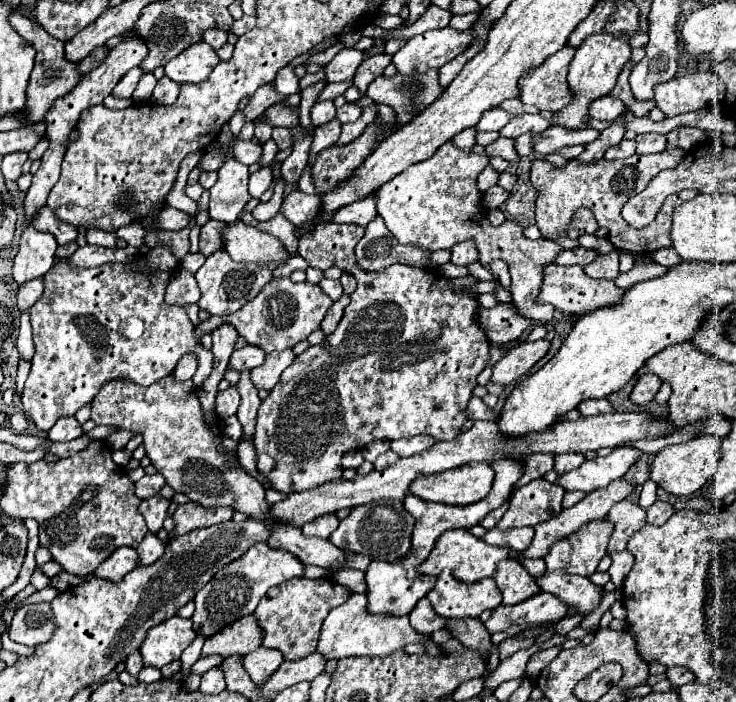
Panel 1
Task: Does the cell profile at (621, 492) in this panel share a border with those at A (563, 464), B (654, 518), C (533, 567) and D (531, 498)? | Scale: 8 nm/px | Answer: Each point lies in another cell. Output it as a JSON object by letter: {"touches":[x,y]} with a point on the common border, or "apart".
{"A":"apart","B":"apart","C":{"touches":[531,558]},"D":{"touches":[548,519]}}

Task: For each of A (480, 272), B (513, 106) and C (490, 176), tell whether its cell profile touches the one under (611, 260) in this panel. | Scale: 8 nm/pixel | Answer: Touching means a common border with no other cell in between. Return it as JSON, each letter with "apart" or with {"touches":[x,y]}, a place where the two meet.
{"A":"apart","B":"apart","C":"apart"}

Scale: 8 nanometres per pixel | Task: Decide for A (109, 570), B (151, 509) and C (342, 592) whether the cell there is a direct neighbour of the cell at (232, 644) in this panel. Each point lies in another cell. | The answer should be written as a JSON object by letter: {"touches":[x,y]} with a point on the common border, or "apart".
{"A":"apart","B":"apart","C":{"touches":[260,627]}}

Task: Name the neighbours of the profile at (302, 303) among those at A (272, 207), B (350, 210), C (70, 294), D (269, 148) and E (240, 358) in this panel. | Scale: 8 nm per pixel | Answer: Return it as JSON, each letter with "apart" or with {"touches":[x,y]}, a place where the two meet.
{"A":"apart","B":"apart","C":{"touches":[194,334]},"D":"apart","E":{"touches":[257,346]}}

